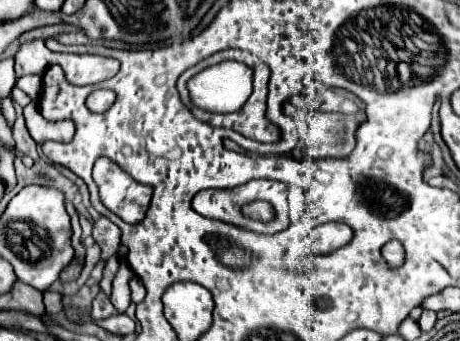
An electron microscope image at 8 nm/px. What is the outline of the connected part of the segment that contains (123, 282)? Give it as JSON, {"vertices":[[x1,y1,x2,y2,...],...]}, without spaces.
{"vertices":[[122,260,119,271,113,281,112,293,110,301,119,313,124,313,131,303,129,279,134,277,128,263]]}

